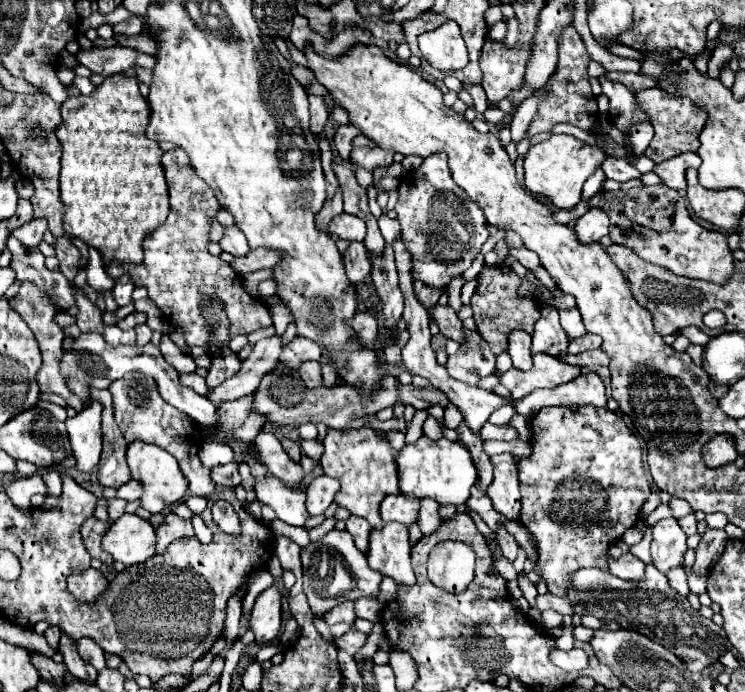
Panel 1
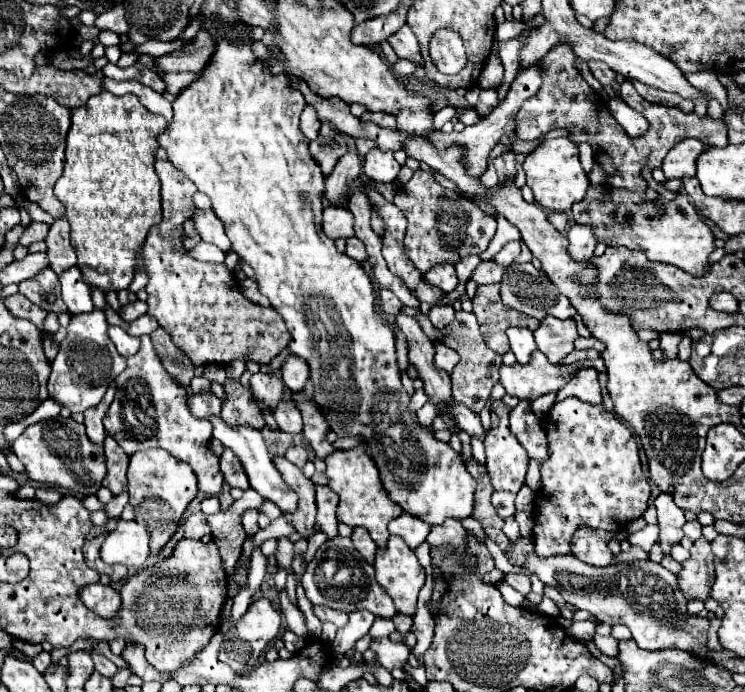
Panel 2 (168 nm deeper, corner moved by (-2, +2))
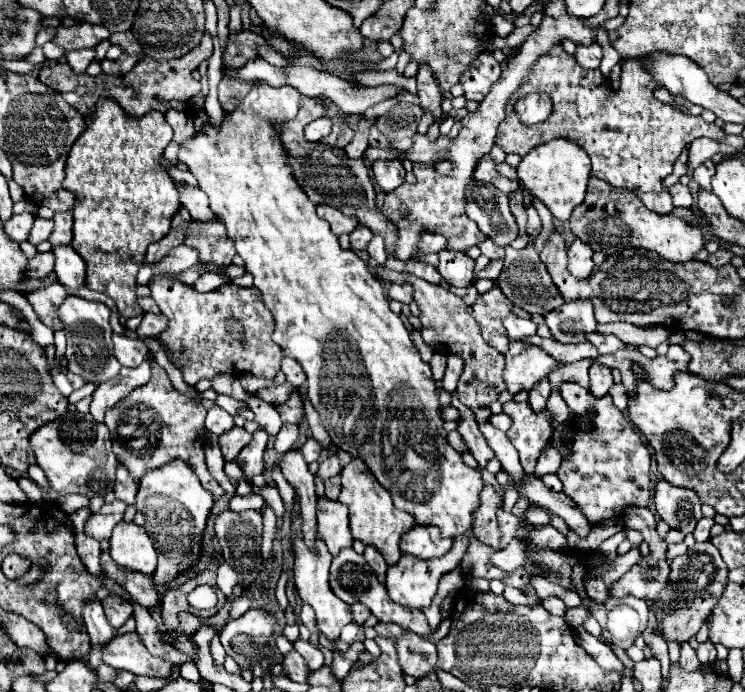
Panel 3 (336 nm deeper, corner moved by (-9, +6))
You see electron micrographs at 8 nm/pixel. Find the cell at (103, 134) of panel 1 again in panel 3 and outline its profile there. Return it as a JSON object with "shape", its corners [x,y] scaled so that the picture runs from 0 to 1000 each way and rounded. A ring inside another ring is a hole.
{"shape":[[[132,142],[126,162],[115,168],[115,188],[97,208],[89,234],[89,257],[86,272],[102,280],[99,295],[99,347],[97,358],[115,379],[115,413],[129,422],[145,425],[156,442],[161,457],[174,460],[191,454],[183,436],[183,396],[193,379],[193,367],[199,353],[212,350],[226,338],[228,321],[242,301],[242,289],[236,280],[236,269],[231,269],[228,251],[215,240],[215,223],[231,202],[231,182],[223,176],[220,165],[204,159],[191,171],[177,171],[153,142]]]}

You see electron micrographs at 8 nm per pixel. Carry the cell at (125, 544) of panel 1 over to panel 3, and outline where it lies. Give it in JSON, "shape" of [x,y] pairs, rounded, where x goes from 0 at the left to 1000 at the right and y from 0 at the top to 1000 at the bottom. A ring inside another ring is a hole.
{"shape":[[[164,751],[148,775],[148,803],[158,818],[201,832],[209,824],[212,798],[191,760]]]}

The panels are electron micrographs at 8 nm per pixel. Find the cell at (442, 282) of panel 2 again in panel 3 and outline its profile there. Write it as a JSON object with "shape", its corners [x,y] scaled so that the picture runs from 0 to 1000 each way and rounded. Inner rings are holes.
{"shape":[[[604,361],[591,364],[588,393],[604,413],[631,413],[636,402],[634,390],[636,376],[631,376],[623,364],[604,364]]]}

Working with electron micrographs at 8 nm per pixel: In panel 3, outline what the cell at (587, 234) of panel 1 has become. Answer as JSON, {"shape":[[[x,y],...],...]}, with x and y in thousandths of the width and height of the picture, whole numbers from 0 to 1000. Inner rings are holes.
{"shape":[[[773,344],[773,347],[768,350],[768,355],[762,358],[762,376],[765,376],[762,390],[765,390],[773,402],[779,402],[779,405],[781,405],[781,402],[789,402],[792,393],[797,390],[795,367],[797,367],[797,361],[795,361],[787,350],[781,350],[779,344]]]}

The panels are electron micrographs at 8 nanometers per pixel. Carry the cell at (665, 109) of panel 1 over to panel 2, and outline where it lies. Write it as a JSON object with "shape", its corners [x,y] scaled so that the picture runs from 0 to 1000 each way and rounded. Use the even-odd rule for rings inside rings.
{"shape":[[[753,64],[753,66],[745,66],[734,78],[734,84],[726,90],[726,116],[729,116],[726,130],[715,142],[710,142],[694,162],[694,173],[691,173],[694,199],[699,199],[705,205],[726,205],[737,188],[758,185],[758,188],[764,188],[764,202],[769,208],[785,205],[796,214],[796,228],[809,243],[812,263],[817,269],[858,277],[863,286],[866,286],[866,275],[868,275],[868,263],[860,254],[863,243],[866,240],[871,246],[885,243],[893,223],[909,205],[914,205],[919,199],[936,199],[949,211],[976,211],[979,208],[976,182],[970,176],[960,176],[952,168],[938,171],[936,165],[919,165],[909,156],[871,150],[868,145],[863,145],[855,136],[855,130],[850,127],[850,118],[844,113],[834,124],[836,147],[842,153],[847,153],[850,159],[858,159],[868,171],[871,188],[858,199],[839,197],[839,188],[820,168],[817,156],[809,150],[809,145],[801,139],[801,133],[793,130],[791,121],[772,101],[769,87],[772,87],[772,81],[764,72],[764,66]]]}

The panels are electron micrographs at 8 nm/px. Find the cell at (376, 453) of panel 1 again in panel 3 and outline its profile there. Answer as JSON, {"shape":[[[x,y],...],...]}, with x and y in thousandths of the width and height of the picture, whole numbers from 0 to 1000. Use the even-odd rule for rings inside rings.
{"shape":[[[472,662],[472,668],[459,676],[459,711],[456,711],[456,725],[462,725],[470,734],[470,766],[472,775],[486,780],[489,786],[499,786],[505,789],[521,815],[532,815],[540,803],[537,798],[537,772],[548,763],[553,763],[556,749],[548,740],[540,740],[529,731],[526,717],[521,714],[521,708],[515,702],[510,702],[510,697],[499,688],[497,676],[489,671],[489,665]]]}

